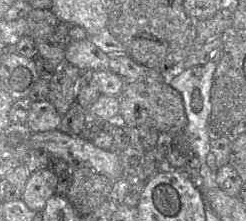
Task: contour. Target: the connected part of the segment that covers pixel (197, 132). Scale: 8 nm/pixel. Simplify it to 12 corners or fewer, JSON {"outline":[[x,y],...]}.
{"outline":[[216,66],[166,73],[182,96],[184,132],[201,162],[202,185],[218,187],[206,163],[212,140],[211,88]]}

